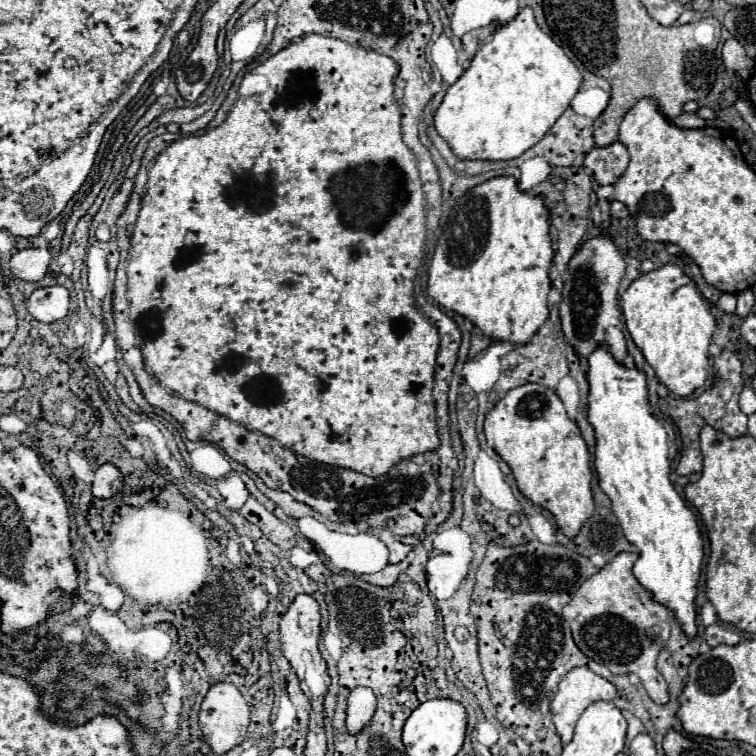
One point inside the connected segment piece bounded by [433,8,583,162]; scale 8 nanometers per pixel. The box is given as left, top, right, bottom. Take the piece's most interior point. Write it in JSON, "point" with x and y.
{"point":[515,89]}

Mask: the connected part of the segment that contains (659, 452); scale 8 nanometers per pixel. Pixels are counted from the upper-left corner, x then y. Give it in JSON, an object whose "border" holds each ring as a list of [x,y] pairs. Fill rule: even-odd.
{"border":[[[597,342],[587,358],[587,382],[589,382],[589,424],[595,430],[595,472],[599,478],[599,488],[609,496],[611,510],[617,516],[625,538],[639,548],[639,560],[633,566],[635,578],[653,592],[653,598],[669,606],[687,636],[697,634],[695,622],[695,594],[697,580],[703,560],[703,540],[697,526],[695,514],[685,506],[683,498],[673,488],[669,474],[671,464],[677,454],[673,426],[655,416],[647,398],[647,376],[635,364],[619,364],[609,352],[607,344]]]}

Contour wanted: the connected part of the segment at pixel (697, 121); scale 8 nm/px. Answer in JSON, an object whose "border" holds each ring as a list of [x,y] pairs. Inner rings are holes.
{"border":[[[681,114],[681,116],[677,116],[677,118],[673,118],[673,120],[669,120],[673,126],[677,126],[677,128],[703,128],[705,126],[705,120],[701,120],[697,114]]]}

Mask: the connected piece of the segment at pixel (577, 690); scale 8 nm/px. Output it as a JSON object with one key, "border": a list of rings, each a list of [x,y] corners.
{"border":[[[573,668],[559,684],[553,700],[553,724],[563,744],[569,744],[573,738],[573,728],[585,708],[593,702],[607,700],[611,702],[617,696],[615,686],[591,672],[589,668]]]}

